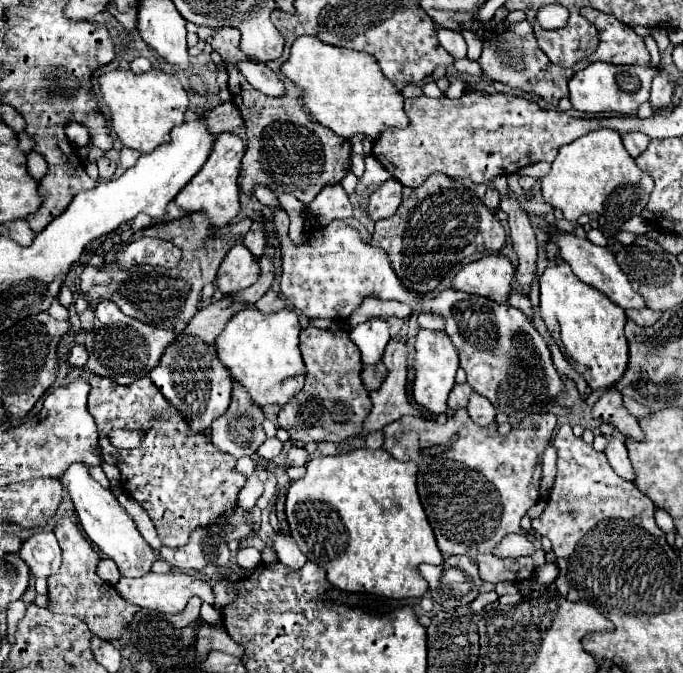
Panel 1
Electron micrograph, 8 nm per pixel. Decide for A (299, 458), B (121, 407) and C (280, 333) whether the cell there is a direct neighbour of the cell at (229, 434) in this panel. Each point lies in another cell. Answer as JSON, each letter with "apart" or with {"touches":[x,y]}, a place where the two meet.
{"A":"apart","B":{"touches":[219,450]},"C":{"touches":[248,394]}}

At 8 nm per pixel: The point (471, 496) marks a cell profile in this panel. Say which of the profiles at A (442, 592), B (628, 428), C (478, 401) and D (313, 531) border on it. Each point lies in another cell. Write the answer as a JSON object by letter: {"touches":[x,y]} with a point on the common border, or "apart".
{"A":{"touches":[470,558]},"B":"apart","C":{"touches":[474,419]},"D":{"touches":[418,496]}}

